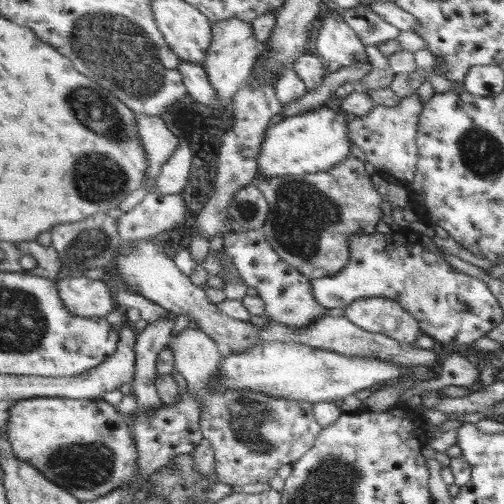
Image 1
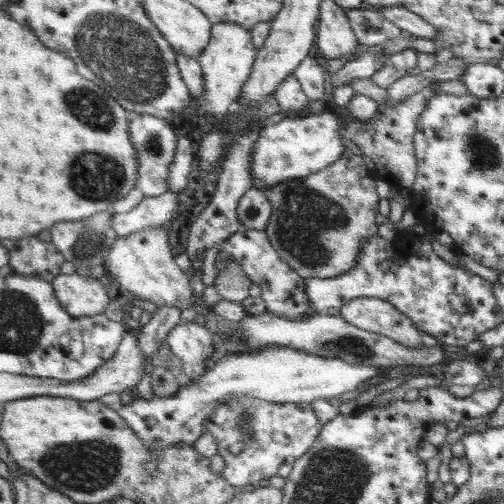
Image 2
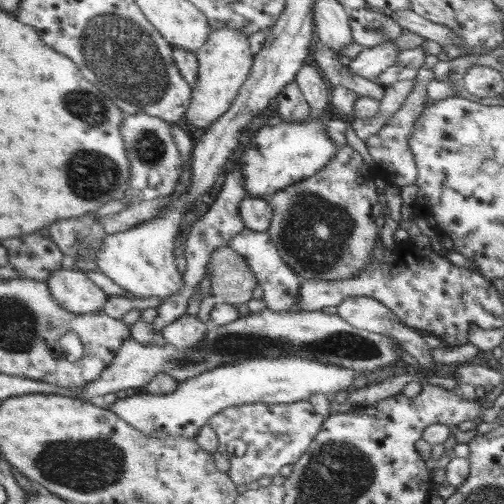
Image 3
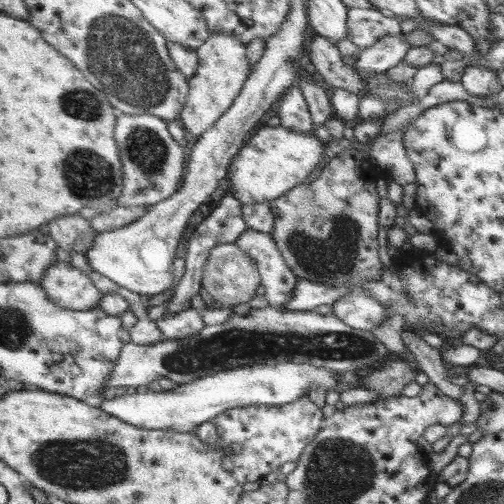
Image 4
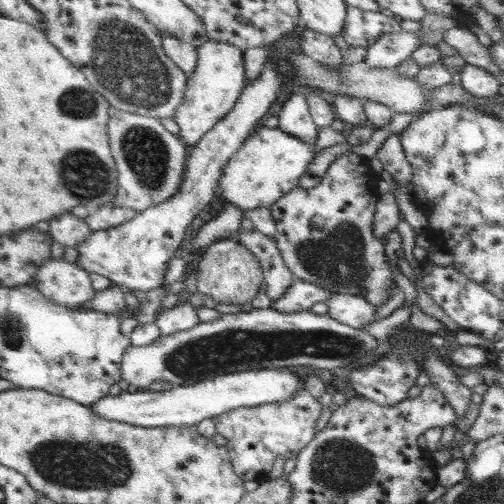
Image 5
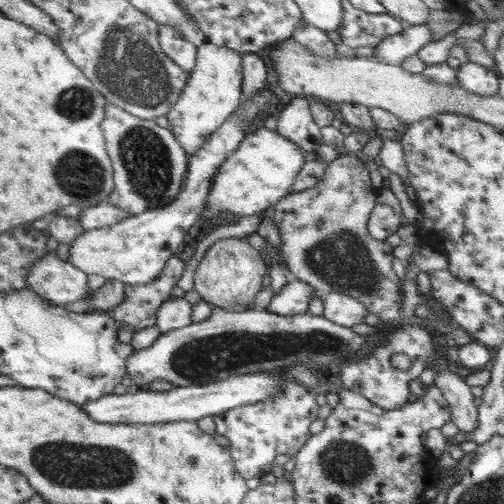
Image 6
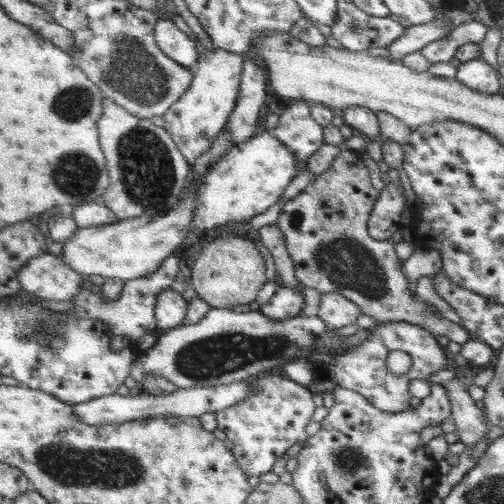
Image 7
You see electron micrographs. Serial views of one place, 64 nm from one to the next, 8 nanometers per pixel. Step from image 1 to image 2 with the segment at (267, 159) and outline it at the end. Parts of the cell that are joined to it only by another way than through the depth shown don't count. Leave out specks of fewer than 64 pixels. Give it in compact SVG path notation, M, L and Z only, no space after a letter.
M311 110L301 118L285 118L279 124L267 124L261 130L259 140L255 142L255 160L253 160L253 178L257 190L275 188L281 182L291 182L299 178L309 178L319 170L331 168L347 152L339 140L339 118L323 112Z

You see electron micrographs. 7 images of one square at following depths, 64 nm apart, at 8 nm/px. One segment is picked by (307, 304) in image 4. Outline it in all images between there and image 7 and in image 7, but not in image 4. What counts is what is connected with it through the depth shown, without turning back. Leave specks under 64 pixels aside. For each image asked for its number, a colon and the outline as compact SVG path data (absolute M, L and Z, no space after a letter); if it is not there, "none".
5: M297 280L295 286L291 286L291 292L287 292L283 298L273 302L273 308L285 314L291 312L309 312L315 302L327 302L333 294L325 292L323 288L317 288L311 282Z
6: M293 280L291 286L287 286L279 296L273 298L273 302L267 310L271 310L273 314L281 314L281 316L305 314L309 310L313 292L315 292L315 288L311 288L309 284Z
7: M281 286L279 292L273 296L273 300L259 310L273 320L289 320L301 316L303 308L305 308L305 296L301 294L301 288Z

